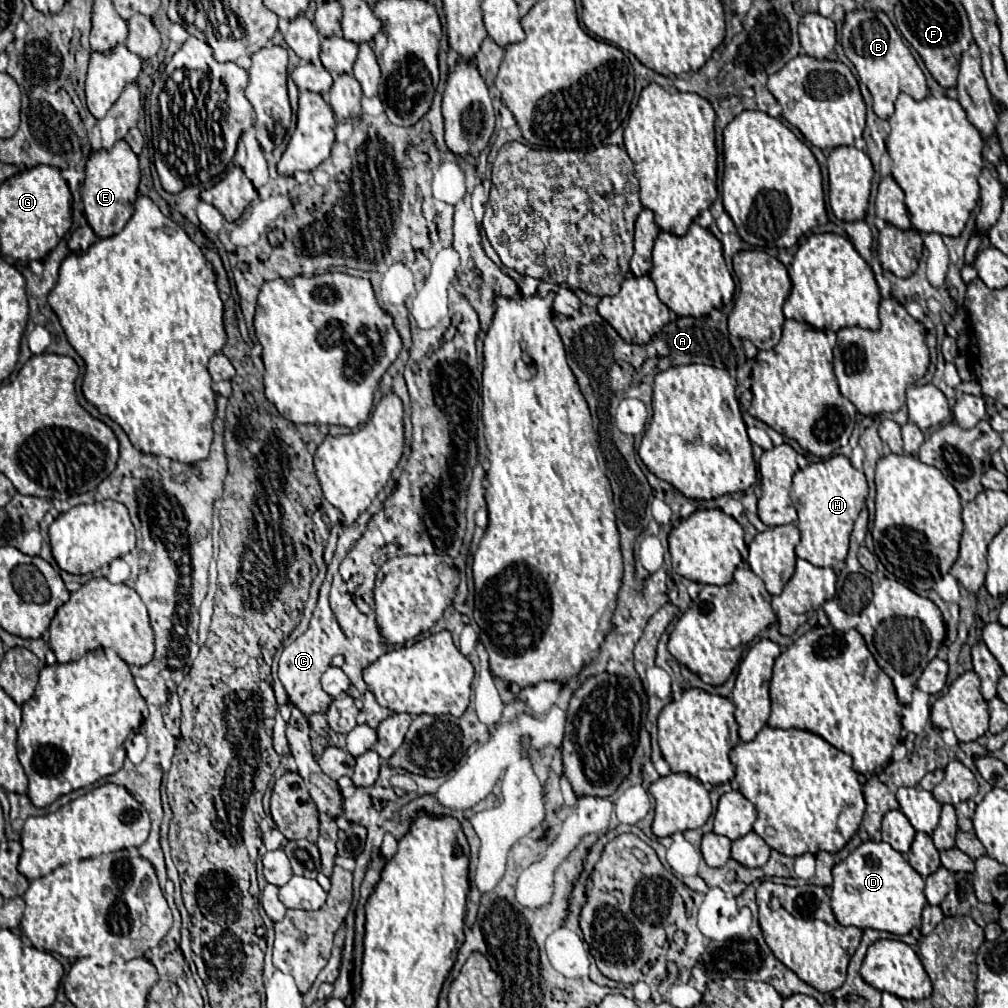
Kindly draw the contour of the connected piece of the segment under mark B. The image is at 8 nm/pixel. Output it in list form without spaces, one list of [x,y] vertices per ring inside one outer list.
[[[856,9],[846,13],[842,27],[842,47],[846,57],[856,67],[860,81],[866,83],[874,97],[874,113],[880,119],[888,119],[894,113],[894,101],[898,93],[908,93],[912,99],[924,99],[928,95],[926,77],[912,57],[910,49],[904,45],[900,33],[894,29],[892,21],[884,11]]]

